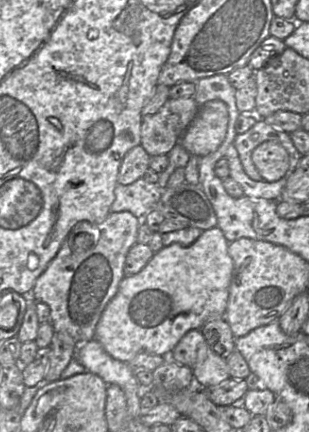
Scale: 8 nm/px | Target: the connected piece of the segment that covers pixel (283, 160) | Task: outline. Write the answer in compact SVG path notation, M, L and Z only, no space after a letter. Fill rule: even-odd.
M265 141L252 152L252 161L262 179L276 182L283 178L289 169L289 155L276 141Z

